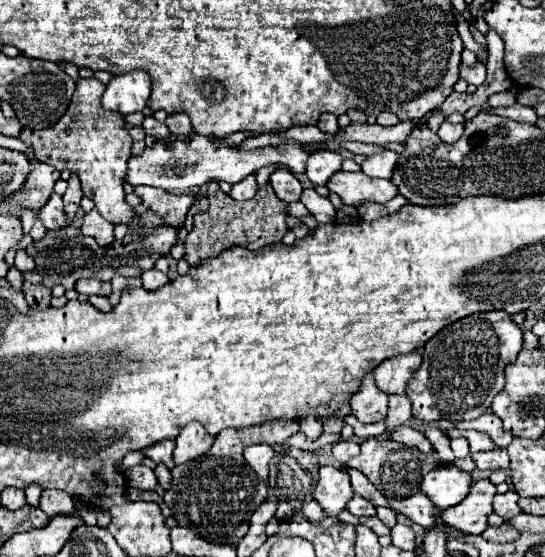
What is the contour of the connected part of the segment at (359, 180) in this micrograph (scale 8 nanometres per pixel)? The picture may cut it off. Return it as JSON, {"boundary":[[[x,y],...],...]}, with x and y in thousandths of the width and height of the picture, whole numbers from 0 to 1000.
{"boundary":[[[618,309],[600,327],[600,338],[626,352],[637,370],[659,370],[666,363],[714,363],[732,348],[717,323],[681,320],[666,309]]]}

